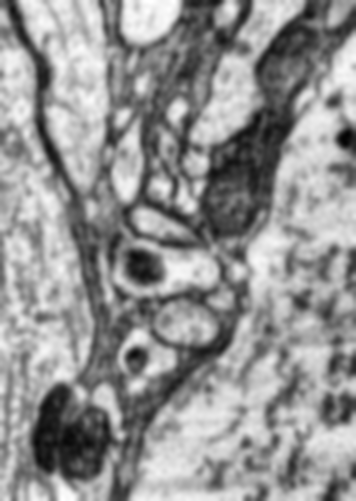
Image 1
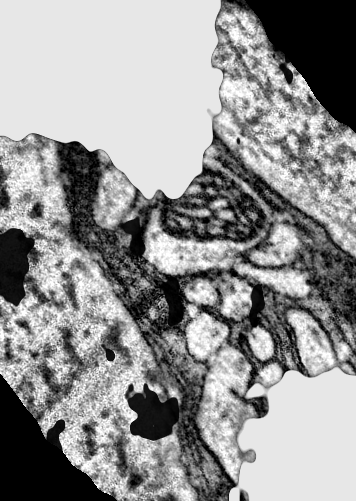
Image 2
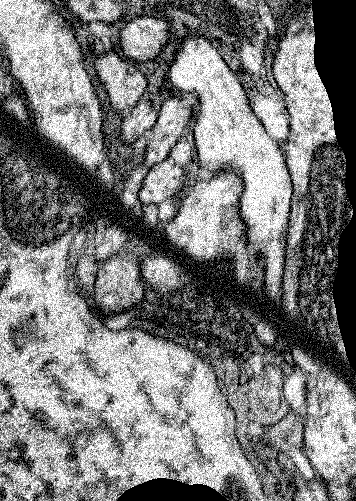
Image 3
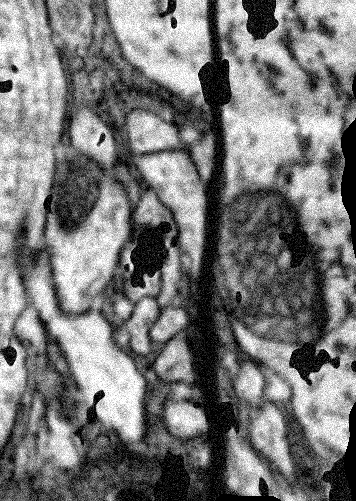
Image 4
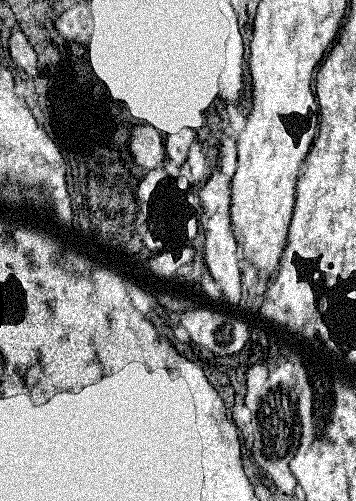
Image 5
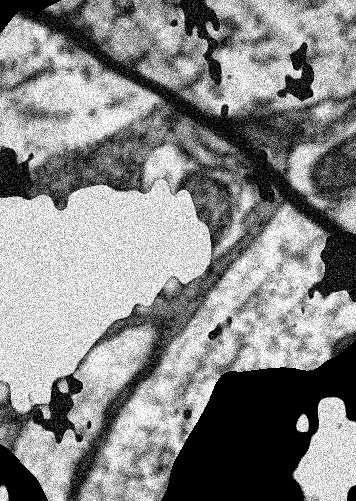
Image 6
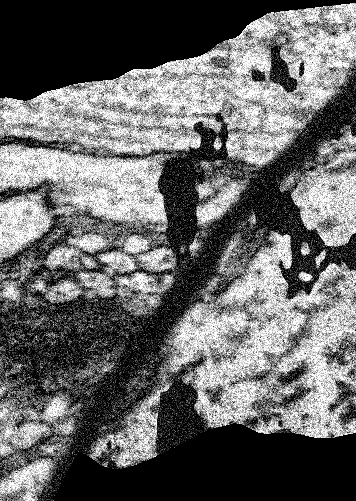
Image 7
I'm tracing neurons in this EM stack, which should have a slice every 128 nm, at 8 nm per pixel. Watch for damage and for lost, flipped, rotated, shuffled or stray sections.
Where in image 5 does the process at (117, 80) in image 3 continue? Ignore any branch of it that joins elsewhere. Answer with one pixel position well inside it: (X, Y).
(145, 145)

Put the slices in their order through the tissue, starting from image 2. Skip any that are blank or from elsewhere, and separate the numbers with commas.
2, 6, 1, 5, 7, 4, 3

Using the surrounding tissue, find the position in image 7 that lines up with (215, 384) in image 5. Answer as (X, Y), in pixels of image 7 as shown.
(298, 178)

